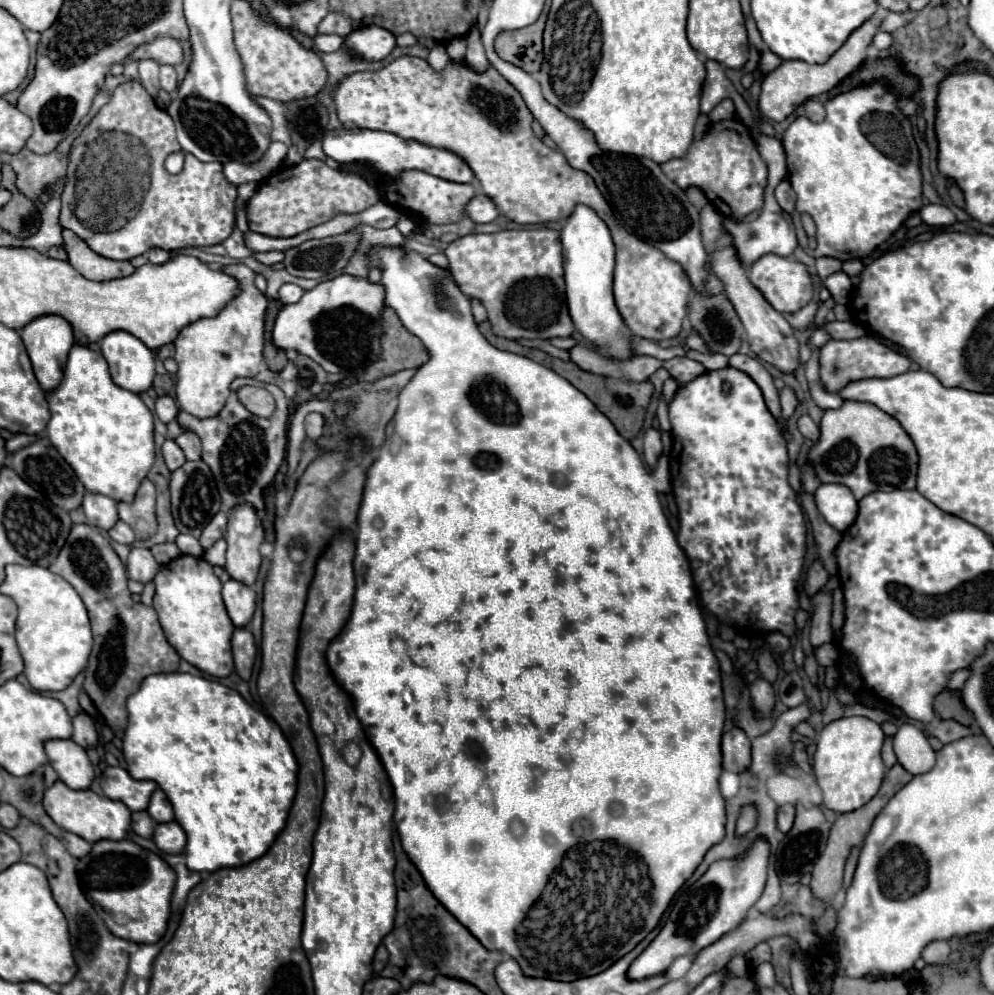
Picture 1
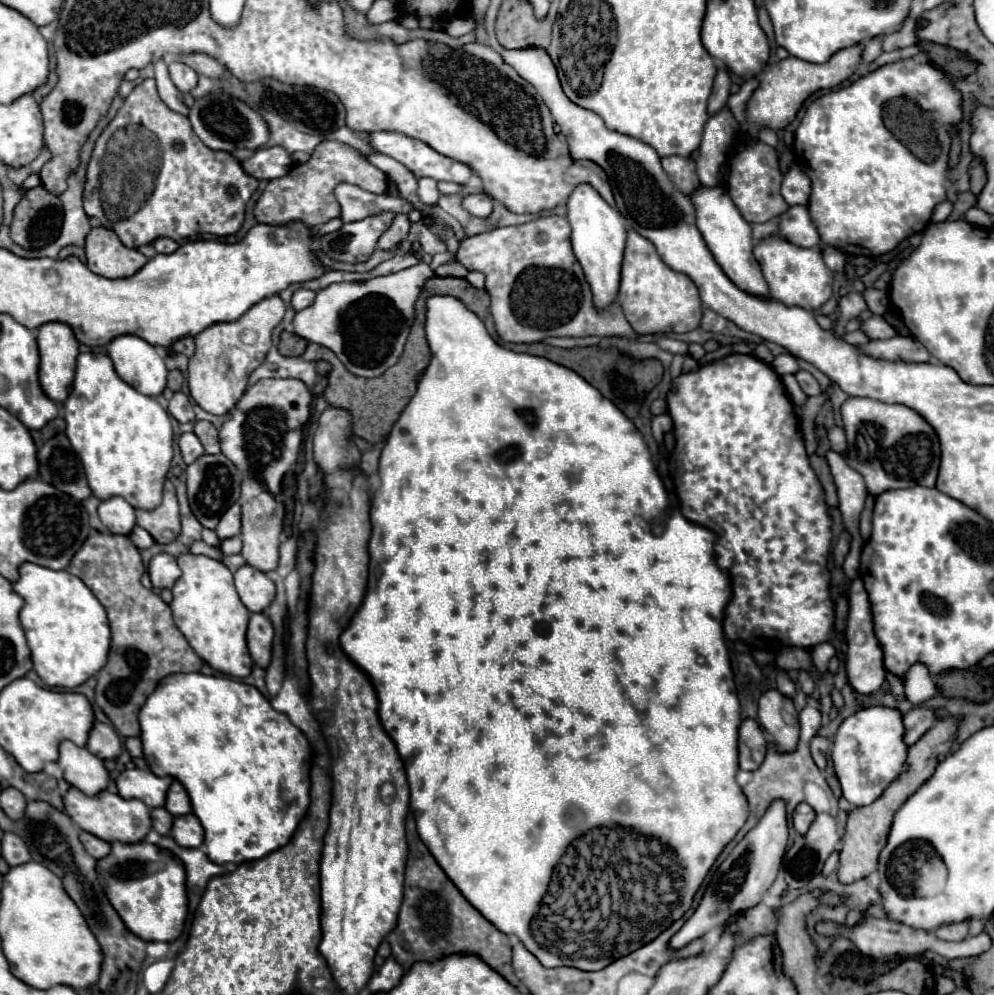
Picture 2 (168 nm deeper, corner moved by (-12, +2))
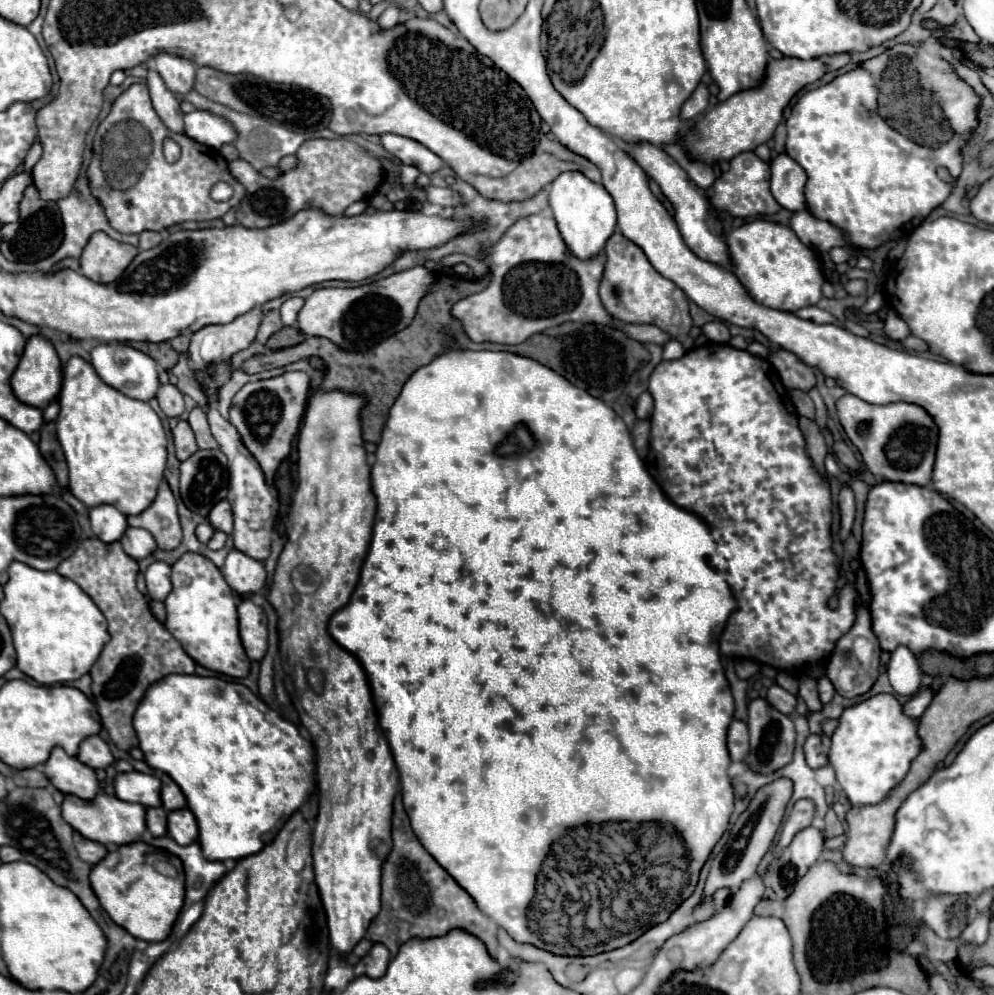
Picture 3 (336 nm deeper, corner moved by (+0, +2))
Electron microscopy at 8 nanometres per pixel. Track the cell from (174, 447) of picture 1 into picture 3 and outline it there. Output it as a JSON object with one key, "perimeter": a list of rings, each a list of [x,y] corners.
{"perimeter":[[[178,421],[178,425],[172,429],[174,433],[174,447],[176,447],[176,457],[180,461],[186,461],[194,451],[198,451],[198,445],[196,445],[196,437],[194,437],[194,431],[192,427],[188,425],[188,421]]]}

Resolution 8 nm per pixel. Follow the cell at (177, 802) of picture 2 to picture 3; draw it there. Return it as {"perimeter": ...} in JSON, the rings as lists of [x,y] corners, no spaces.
{"perimeter":[[[162,775],[162,803],[166,811],[174,811],[178,807],[186,807],[186,797],[182,793],[182,789],[168,777]]]}

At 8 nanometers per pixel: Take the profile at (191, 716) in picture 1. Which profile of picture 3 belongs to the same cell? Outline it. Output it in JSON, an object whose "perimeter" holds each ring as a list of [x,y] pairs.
{"perimeter":[[[166,675],[166,679],[150,685],[146,691],[134,715],[134,729],[146,763],[168,773],[182,787],[188,807],[198,819],[198,843],[206,859],[238,861],[258,853],[316,790],[314,776],[310,775],[314,774],[312,766],[316,765],[312,743],[300,735],[294,723],[237,681],[199,675]]]}

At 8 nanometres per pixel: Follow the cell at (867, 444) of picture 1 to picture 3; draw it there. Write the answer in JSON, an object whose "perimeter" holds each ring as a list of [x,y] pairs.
{"perimeter":[[[852,393],[840,397],[836,401],[836,409],[846,437],[858,447],[862,463],[870,473],[886,481],[902,481],[914,485],[930,483],[938,443],[938,427],[926,409],[914,403],[872,405]]]}

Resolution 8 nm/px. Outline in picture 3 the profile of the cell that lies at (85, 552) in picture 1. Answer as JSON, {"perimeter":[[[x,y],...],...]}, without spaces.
{"perimeter":[[[86,539],[70,559],[58,565],[56,571],[62,577],[78,583],[108,621],[110,641],[90,671],[92,699],[100,711],[102,725],[108,731],[112,743],[122,751],[130,751],[138,747],[132,717],[146,689],[170,673],[194,673],[196,663],[190,659],[190,655],[186,655],[168,629],[154,619],[146,597],[136,589],[138,563],[122,551],[118,541],[102,543],[98,539]]]}

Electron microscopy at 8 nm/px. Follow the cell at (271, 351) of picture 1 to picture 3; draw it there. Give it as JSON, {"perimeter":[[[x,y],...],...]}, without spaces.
{"perimeter":[[[284,327],[282,331],[274,333],[270,339],[268,339],[268,347],[270,349],[282,349],[282,347],[292,347],[294,343],[302,343],[302,339],[306,339],[306,335],[296,329],[296,327]]]}

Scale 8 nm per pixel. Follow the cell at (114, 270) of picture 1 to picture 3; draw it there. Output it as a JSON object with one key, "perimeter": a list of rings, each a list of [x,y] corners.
{"perimeter":[[[94,233],[80,257],[80,273],[96,283],[116,281],[138,255],[138,249],[128,243],[110,239],[106,233]]]}

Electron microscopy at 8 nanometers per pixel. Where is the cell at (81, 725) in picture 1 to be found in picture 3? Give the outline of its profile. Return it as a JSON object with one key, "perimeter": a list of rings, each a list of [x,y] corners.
{"perimeter":[[[98,735],[82,741],[78,759],[82,759],[82,763],[86,763],[90,769],[106,769],[108,765],[114,763],[110,747]]]}

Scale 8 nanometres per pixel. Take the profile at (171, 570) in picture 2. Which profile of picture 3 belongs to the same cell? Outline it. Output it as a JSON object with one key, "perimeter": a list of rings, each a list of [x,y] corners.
{"perimeter":[[[154,561],[148,571],[146,571],[146,585],[148,585],[148,595],[154,601],[164,601],[168,593],[172,591],[170,583],[170,565],[162,561]]]}

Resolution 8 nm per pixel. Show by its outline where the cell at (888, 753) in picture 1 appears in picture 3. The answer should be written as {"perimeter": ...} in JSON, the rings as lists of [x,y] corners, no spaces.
{"perimeter":[[[930,687],[920,689],[920,691],[918,691],[918,693],[914,693],[914,695],[912,695],[912,699],[904,705],[904,713],[906,713],[906,715],[910,715],[910,717],[914,717],[914,719],[922,717],[922,713],[924,713],[924,711],[926,711],[926,707],[930,705],[932,697],[934,697],[934,691],[932,691]]]}

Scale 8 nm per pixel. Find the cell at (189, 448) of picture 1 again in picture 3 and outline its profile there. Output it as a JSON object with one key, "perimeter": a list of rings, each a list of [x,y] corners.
{"perimeter":[[[196,405],[190,411],[188,423],[190,423],[190,427],[192,427],[194,435],[196,435],[196,441],[198,441],[200,449],[216,449],[218,447],[216,439],[210,433],[210,425],[208,425],[208,419],[206,419],[206,407]]]}

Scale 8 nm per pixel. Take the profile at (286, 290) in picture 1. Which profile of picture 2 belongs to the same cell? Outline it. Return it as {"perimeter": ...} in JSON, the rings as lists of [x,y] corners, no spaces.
{"perimeter":[[[298,289],[298,291],[294,291],[294,295],[292,295],[292,307],[294,307],[294,311],[300,311],[300,309],[306,309],[308,305],[312,305],[314,297],[316,297],[316,293],[310,291],[310,289]]]}

